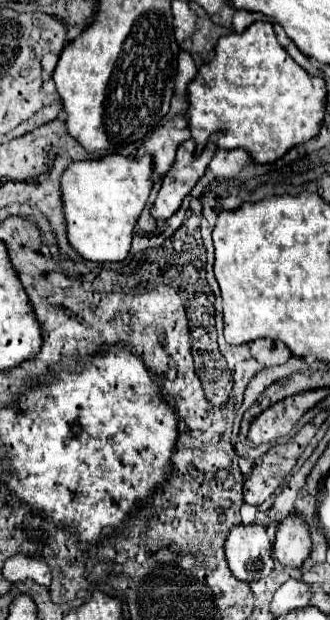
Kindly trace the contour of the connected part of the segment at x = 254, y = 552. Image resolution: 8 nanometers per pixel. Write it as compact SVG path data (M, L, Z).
M241 524L231 528L225 542L225 552L233 576L243 582L261 580L273 570L271 540L261 524Z

